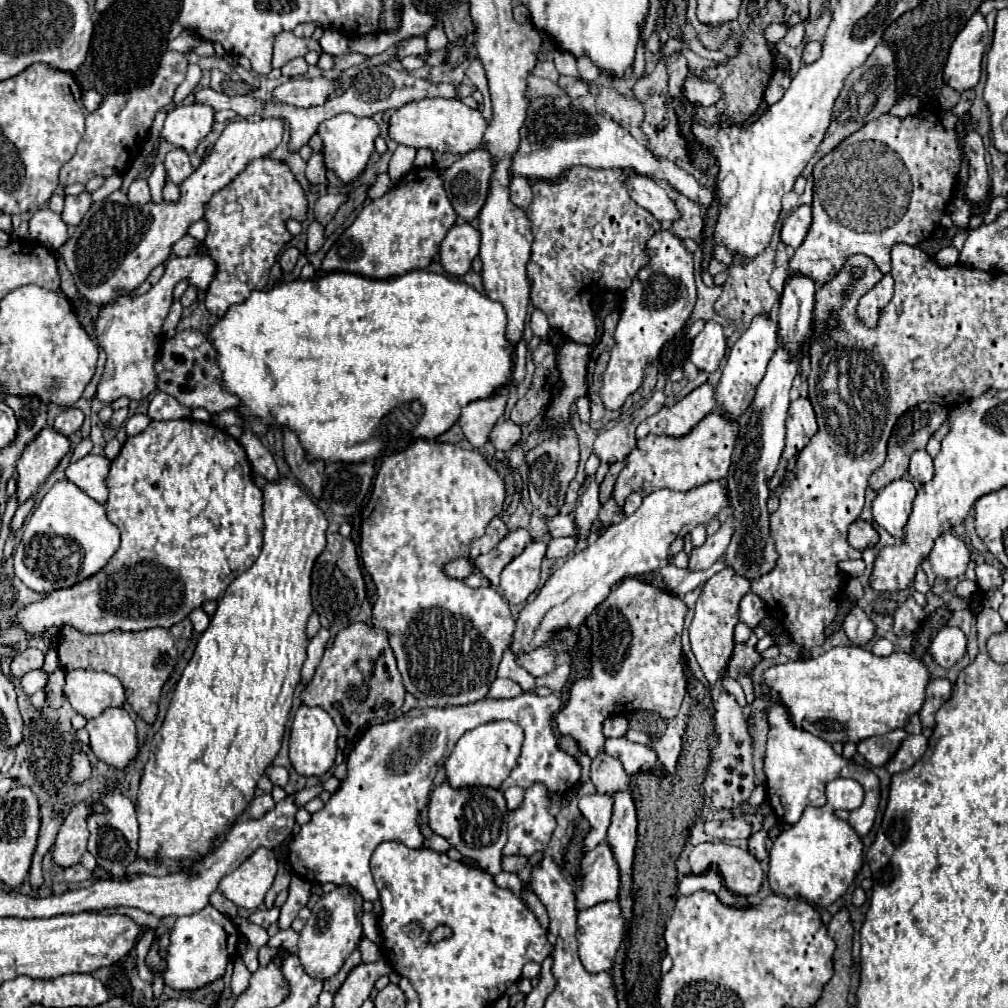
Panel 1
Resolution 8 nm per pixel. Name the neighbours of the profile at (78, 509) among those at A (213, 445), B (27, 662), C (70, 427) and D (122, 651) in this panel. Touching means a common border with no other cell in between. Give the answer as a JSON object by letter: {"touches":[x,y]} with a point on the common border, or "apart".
{"A":{"touches":[105,564]},"B":"apart","C":"apart","D":"apart"}

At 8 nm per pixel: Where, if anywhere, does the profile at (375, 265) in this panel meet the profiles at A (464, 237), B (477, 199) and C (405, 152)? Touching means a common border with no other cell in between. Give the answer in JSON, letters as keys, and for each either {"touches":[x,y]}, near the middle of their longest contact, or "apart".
{"A":{"touches":[443,240]},"B":{"touches":[447,194]},"C":{"touches":[404,176]}}

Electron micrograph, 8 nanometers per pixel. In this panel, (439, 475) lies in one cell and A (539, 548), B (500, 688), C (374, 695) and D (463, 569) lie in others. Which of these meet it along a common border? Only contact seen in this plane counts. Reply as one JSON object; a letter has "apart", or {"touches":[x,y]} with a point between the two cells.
{"A":{"touches":[504,598]},"B":{"touches":[489,686]},"C":{"touches":[392,652]},"D":{"touches":[452,561]}}

